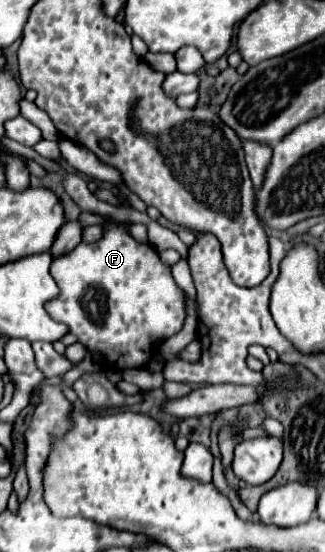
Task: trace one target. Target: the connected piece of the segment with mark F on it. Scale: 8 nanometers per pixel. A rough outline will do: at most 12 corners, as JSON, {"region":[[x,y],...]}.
{"region":[[107,219],[53,259],[45,305],[117,371],[179,333],[185,291]]}

